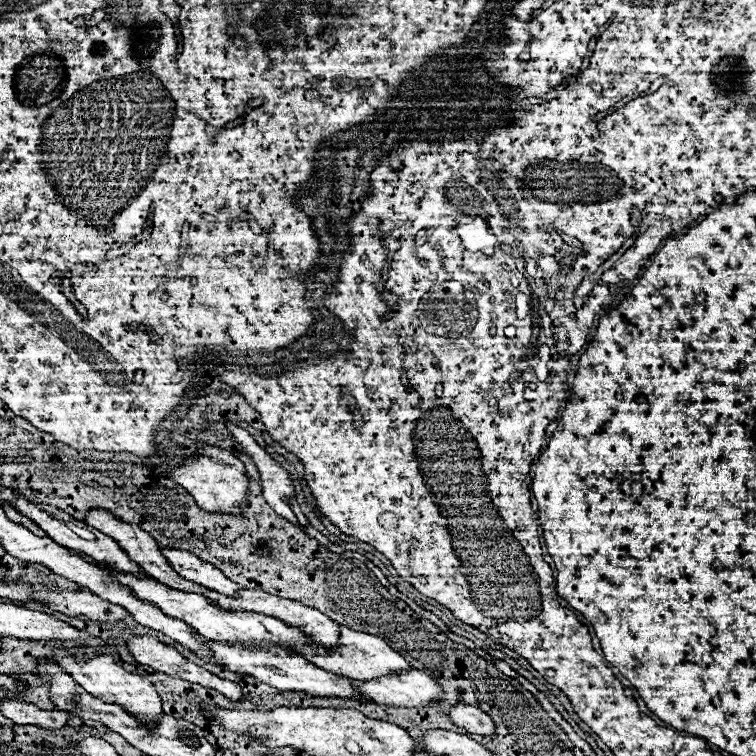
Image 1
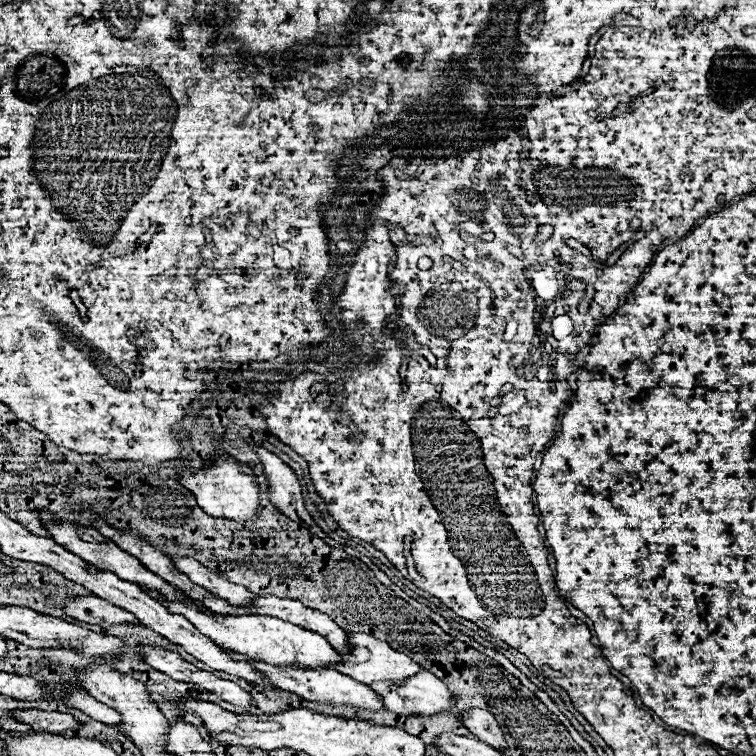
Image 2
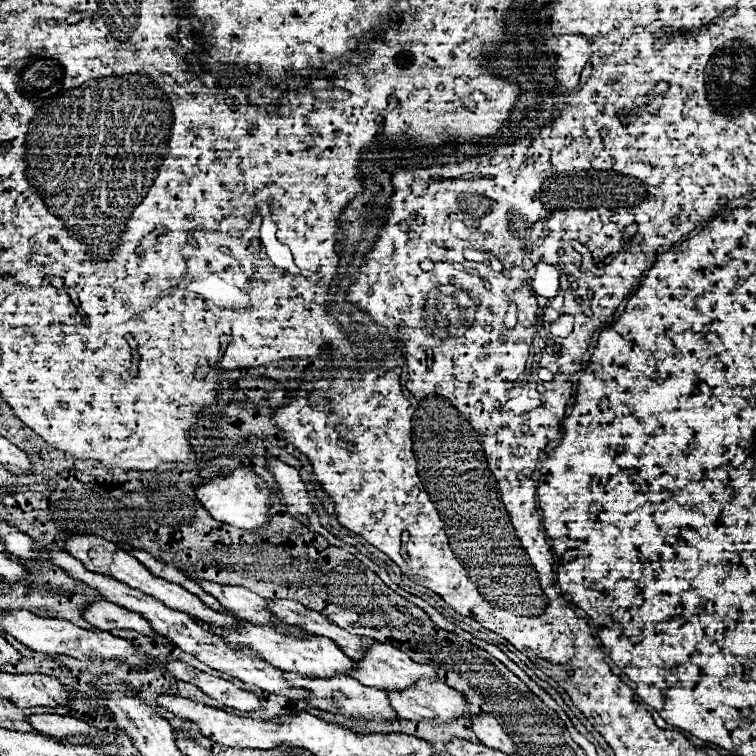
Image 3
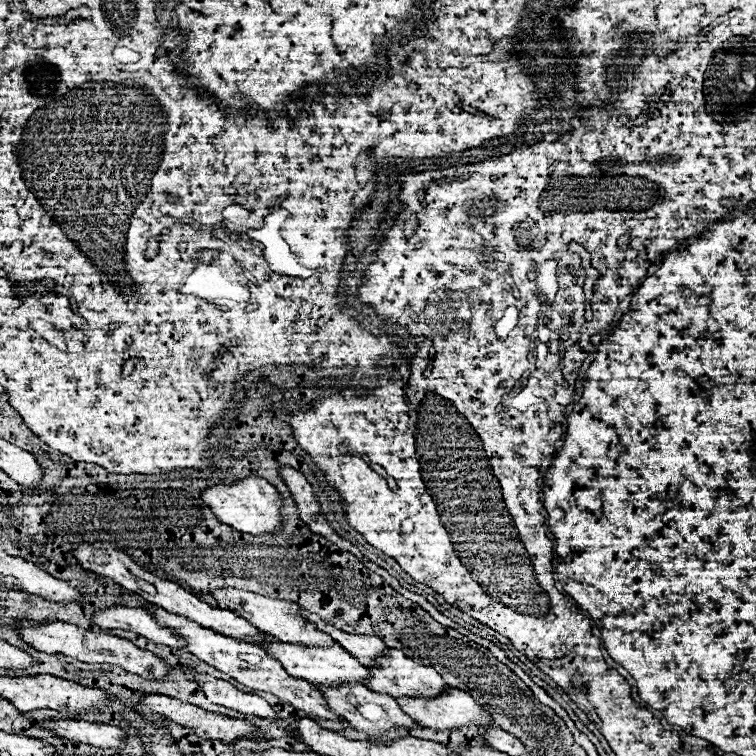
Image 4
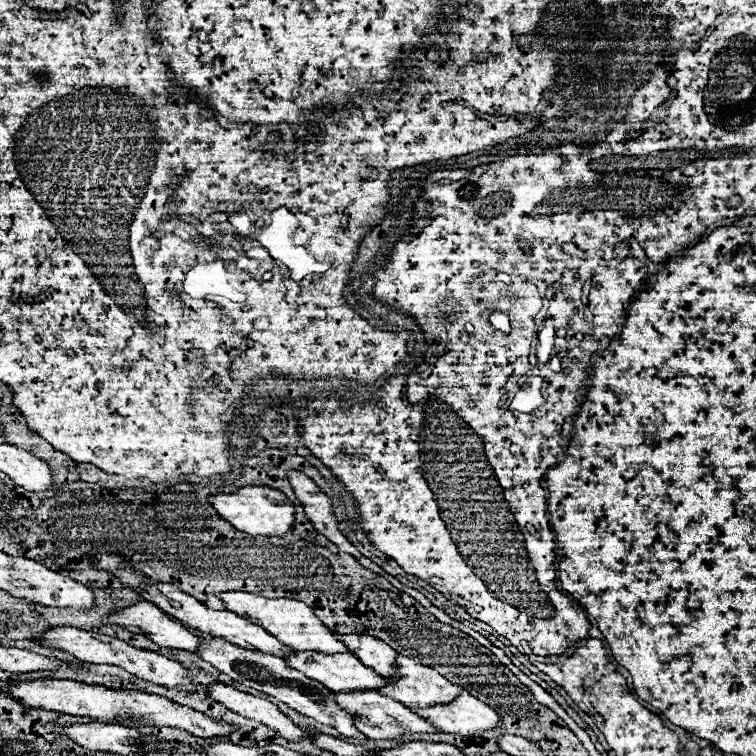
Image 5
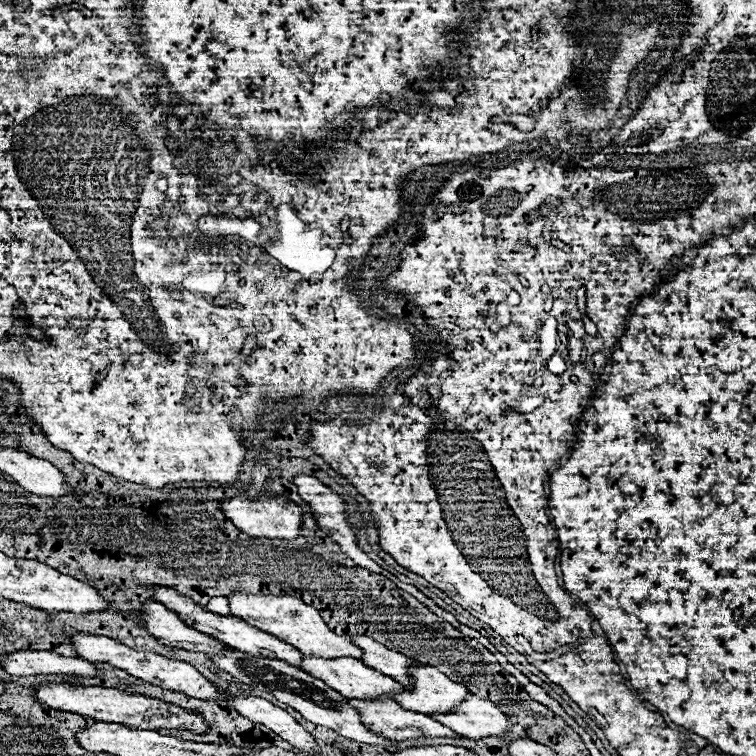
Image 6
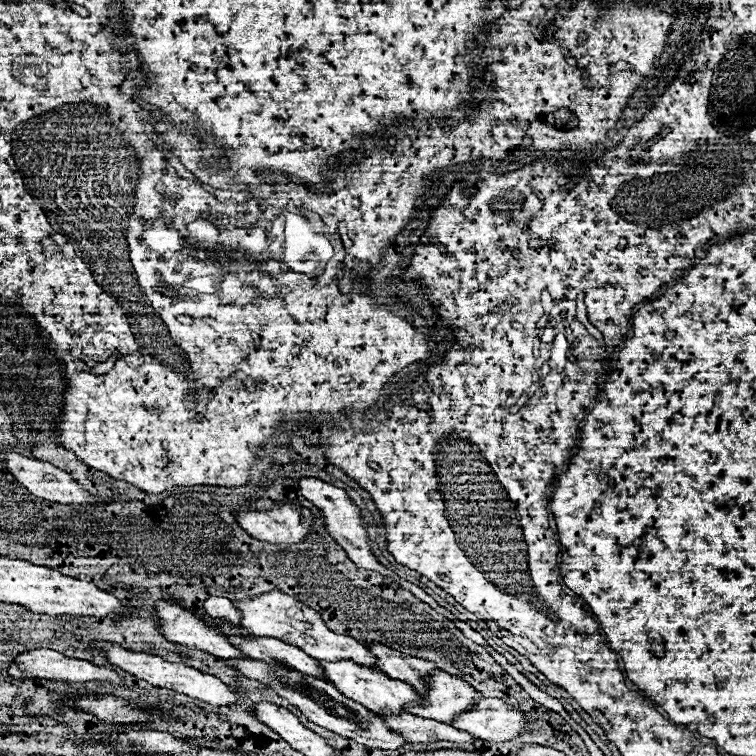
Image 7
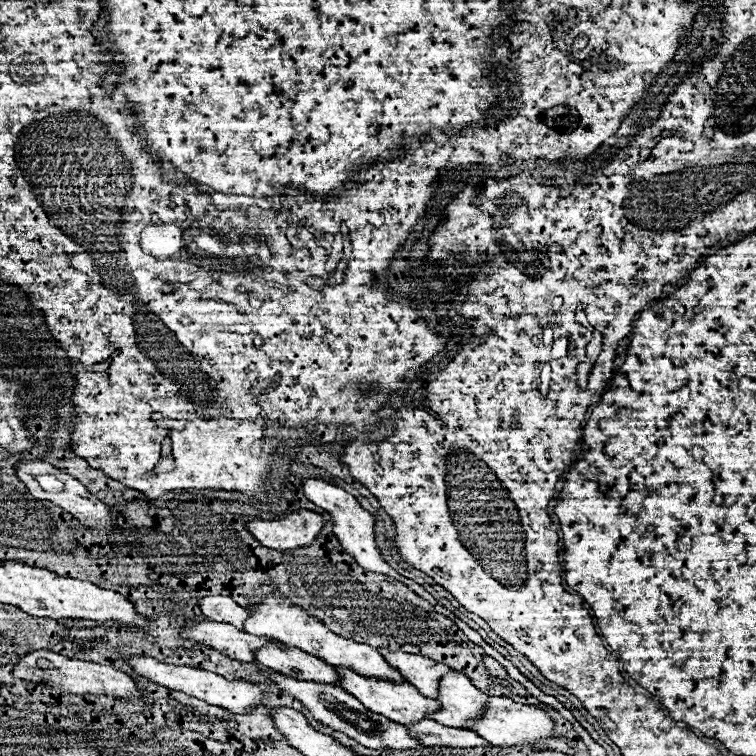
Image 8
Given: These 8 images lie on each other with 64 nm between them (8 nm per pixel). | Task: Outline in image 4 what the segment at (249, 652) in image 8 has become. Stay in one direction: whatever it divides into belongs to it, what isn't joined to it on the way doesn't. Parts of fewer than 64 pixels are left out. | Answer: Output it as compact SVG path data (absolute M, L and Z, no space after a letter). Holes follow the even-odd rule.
M112 606L102 612L94 614L94 624L100 628L120 628L130 630L138 636L144 636L156 644L164 644L170 648L182 648L182 636L176 634L172 628L160 626L156 616L148 608L126 608L126 606Z

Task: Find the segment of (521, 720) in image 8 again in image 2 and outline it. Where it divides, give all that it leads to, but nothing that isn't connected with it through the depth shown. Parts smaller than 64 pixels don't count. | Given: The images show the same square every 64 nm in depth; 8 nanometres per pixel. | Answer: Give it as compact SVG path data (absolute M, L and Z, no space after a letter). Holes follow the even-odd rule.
M420 672L408 682L374 682L372 688L382 696L386 710L396 714L414 714L414 716L434 716L454 708L454 696L430 672Z

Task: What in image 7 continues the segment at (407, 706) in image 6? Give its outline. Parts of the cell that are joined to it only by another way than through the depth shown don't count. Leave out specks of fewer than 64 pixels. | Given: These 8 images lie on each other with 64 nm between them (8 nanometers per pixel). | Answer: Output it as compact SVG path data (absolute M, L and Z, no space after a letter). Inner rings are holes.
M440 670L430 674L428 694L422 698L422 706L408 706L410 714L452 724L454 718L470 710L482 698L482 694L476 692L466 680Z

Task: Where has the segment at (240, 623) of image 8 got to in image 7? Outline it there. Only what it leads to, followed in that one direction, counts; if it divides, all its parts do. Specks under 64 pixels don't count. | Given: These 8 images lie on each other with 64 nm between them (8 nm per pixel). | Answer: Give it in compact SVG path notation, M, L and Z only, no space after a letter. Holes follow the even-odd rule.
M210 596L208 600L204 600L204 614L212 618L224 618L230 624L240 626L240 610L232 604L232 600L224 596Z

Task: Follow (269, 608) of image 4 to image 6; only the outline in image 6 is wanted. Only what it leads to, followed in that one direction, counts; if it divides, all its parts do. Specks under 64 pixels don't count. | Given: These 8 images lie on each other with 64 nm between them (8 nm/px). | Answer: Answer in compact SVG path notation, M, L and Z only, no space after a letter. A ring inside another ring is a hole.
M232 594L228 596L230 610L240 620L248 622L250 626L272 634L292 646L296 646L304 656L318 656L318 658L360 658L362 660L362 648L358 648L348 636L334 634L326 622L322 620L320 612L312 606L304 604L296 596L252 596L252 594Z

